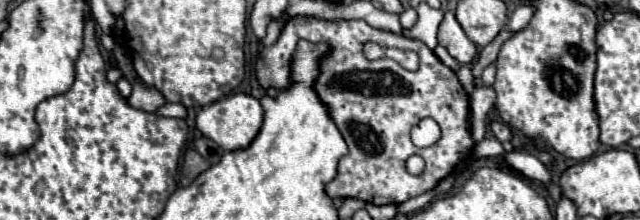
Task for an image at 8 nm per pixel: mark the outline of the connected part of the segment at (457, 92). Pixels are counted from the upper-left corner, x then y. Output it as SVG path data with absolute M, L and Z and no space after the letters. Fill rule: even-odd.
M293 16L287 18L279 40L273 46L261 48L257 54L255 76L261 88L285 90L291 86L291 58L299 40L323 42L329 46L329 54L319 62L319 76L313 90L349 146L349 152L339 160L337 176L325 186L329 198L359 198L369 204L401 204L435 188L461 160L467 158L465 150L473 146L467 92L459 84L455 72L447 68L423 42L403 34L377 30L363 20ZM367 42L377 42L387 48L415 50L421 58L421 68L417 72L407 72L387 56L369 60L363 54ZM427 116L439 124L441 138L431 148L415 148L409 130ZM411 154L419 154L425 160L425 172L419 176L405 170L405 160Z

